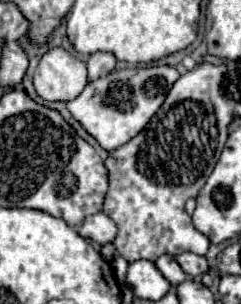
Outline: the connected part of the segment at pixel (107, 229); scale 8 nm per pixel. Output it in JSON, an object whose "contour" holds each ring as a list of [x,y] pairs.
{"contour":[[[94,214],[94,216],[88,216],[84,220],[84,224],[78,228],[78,234],[84,236],[84,238],[90,238],[92,242],[104,246],[108,242],[112,242],[118,234],[118,228],[116,224],[106,216],[106,214]]]}

